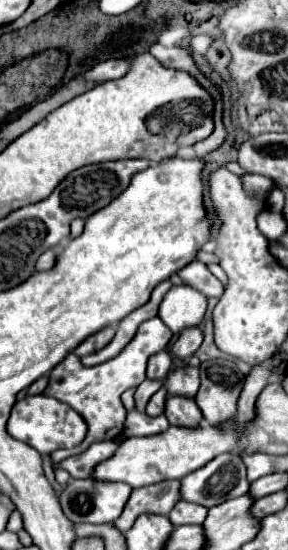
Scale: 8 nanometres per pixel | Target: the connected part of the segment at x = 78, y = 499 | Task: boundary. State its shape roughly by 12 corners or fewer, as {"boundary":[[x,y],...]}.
{"boundary":[[71,479],[59,491],[73,523],[115,521],[127,483]]}

